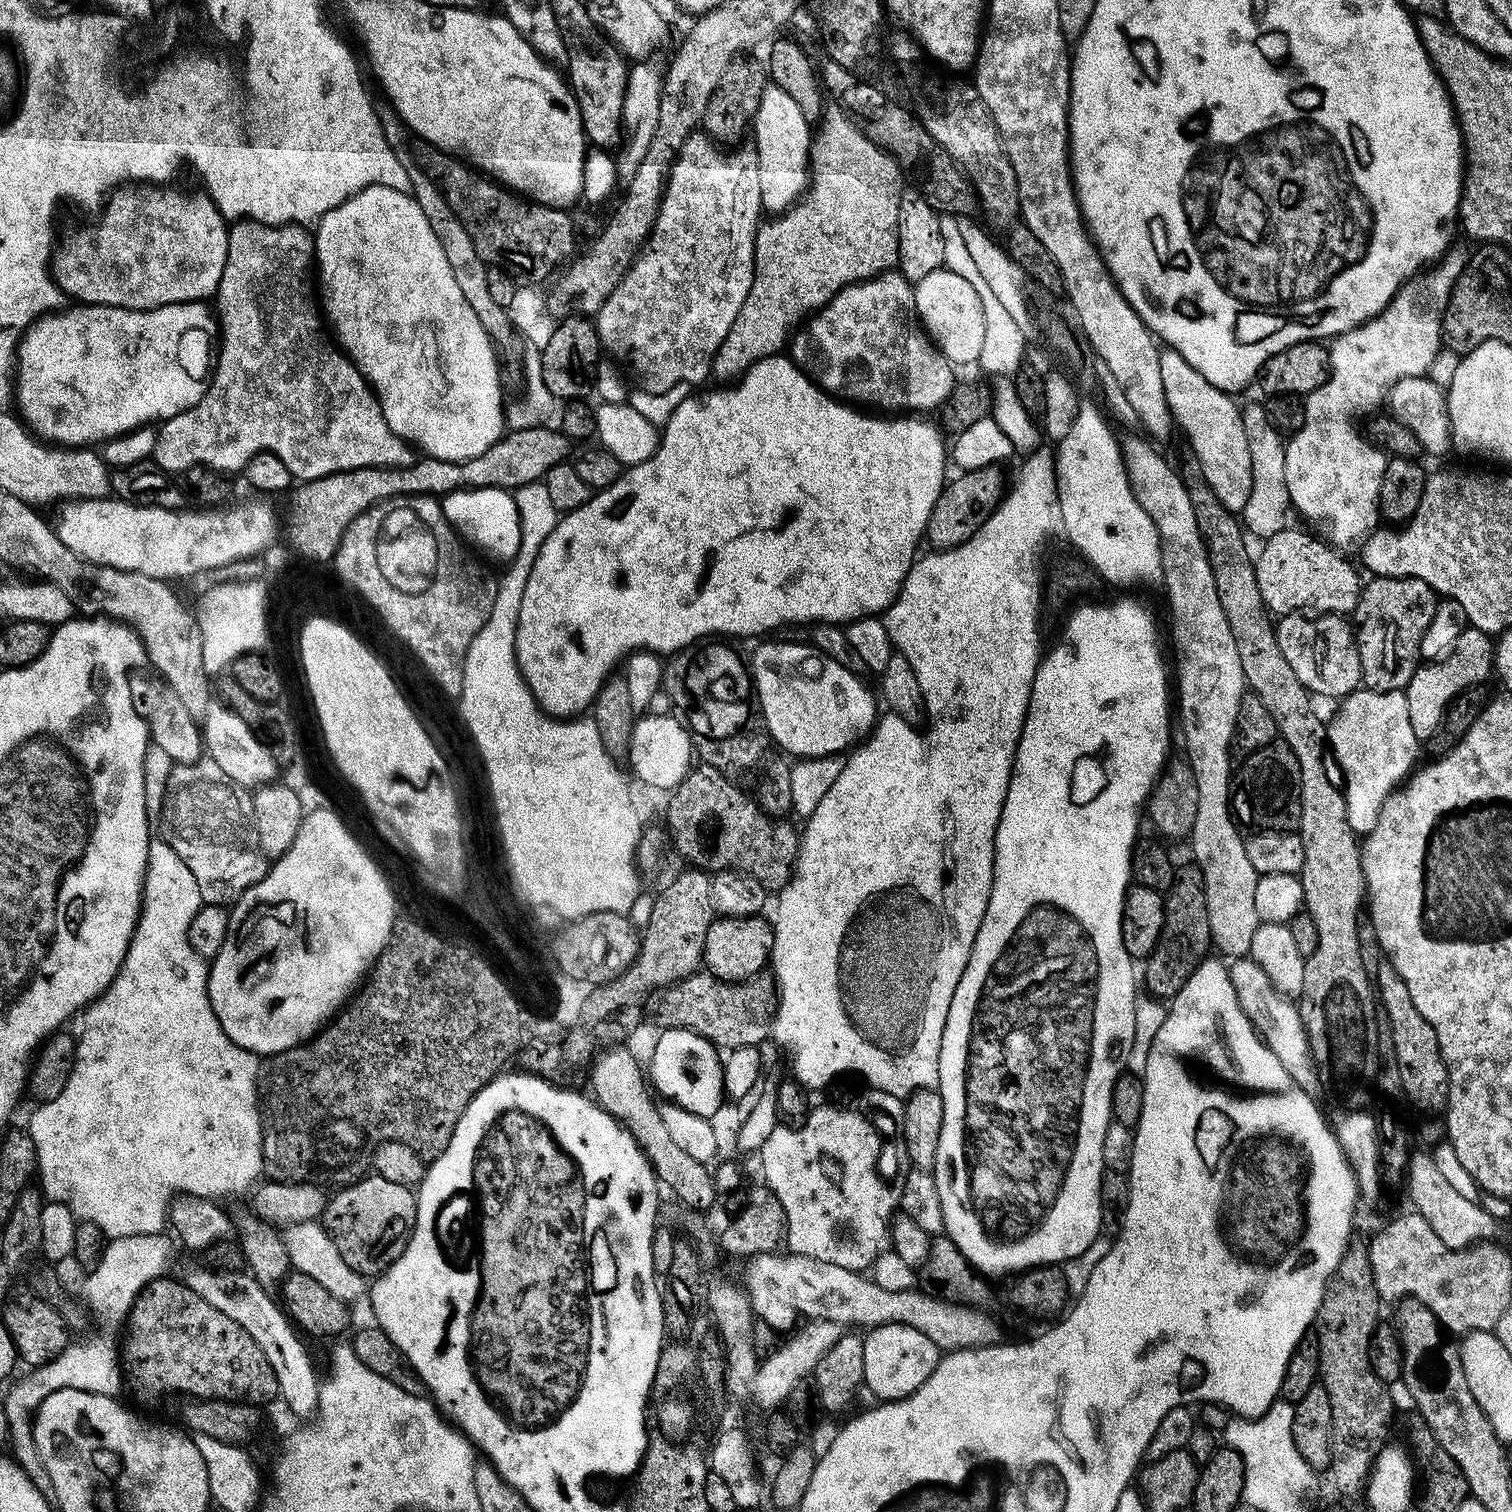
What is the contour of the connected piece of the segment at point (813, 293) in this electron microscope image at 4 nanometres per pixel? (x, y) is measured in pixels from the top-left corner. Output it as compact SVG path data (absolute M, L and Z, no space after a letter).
M839 106L825 107L823 116L814 132L810 153L810 179L807 188L804 190L804 195L791 208L768 218L772 220L765 219L756 229L754 282L750 286L750 294L746 294L746 302L742 302L742 310L738 310L738 318L734 318L734 326L730 326L730 334L726 334L726 342L722 342L718 354L712 360L712 376L715 379L728 380L724 382L739 381L752 364L757 364L758 361L764 360L768 356L783 353L797 325L809 314L815 313L825 304L830 303L843 288L848 288L851 284L858 284L861 280L870 280L874 276L879 276L881 272L895 269L899 262L899 206L905 189L906 177L904 171L900 169L899 162L890 153L882 151L877 144L870 142L866 138L866 134L862 134L860 127L851 120L843 108Z

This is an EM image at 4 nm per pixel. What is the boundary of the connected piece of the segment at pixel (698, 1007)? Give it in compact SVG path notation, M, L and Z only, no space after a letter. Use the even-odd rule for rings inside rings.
M706 970L695 972L651 997L657 1029L685 1028L704 1036L720 1050L756 1048L772 1034L772 1018L778 993L773 977L761 974L741 984L728 984Z

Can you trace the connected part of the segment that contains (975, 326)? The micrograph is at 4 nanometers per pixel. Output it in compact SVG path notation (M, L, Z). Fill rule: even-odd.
M941 267L914 284L916 289L916 314L928 337L937 350L954 366L975 365L982 354L986 317L982 314L982 298L978 298L974 286Z

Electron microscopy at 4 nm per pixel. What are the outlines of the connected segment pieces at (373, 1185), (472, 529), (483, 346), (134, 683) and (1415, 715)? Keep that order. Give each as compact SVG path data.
M375 1174L365 1175L337 1192L324 1208L323 1228L342 1254L343 1262L358 1275L375 1278L406 1250L416 1225L416 1192L409 1185L386 1182L386 1178Z
M460 488L443 497L440 508L449 524L473 549L481 548L490 559L501 562L512 560L518 554L518 542L522 538L520 515L515 495L509 489Z
M375 184L327 212L314 228L314 264L318 269L318 296L322 301L322 312L330 328L332 323L335 343L347 353L364 379L371 384L372 391L376 393L376 401L386 418L386 426L390 426L398 438L411 444L413 449L420 451L421 448L424 456L450 462L478 458L502 439L506 427L504 428L504 392L500 389L500 366L496 362L497 349L486 334L482 322L478 322L478 314L474 314L470 302L466 302L462 295L462 289L454 278L454 270L450 270L450 262L446 262L446 250L442 250L442 242L438 242L438 234L430 230L430 222L426 222L422 206L418 206L411 194Z
M140 672L129 675L128 685L134 710L147 721L153 745L157 745L159 750L176 764L193 764L194 761L200 760L204 754L203 731L192 710L182 702L182 698L178 697L167 681L142 675L144 674Z
M1467 626L1455 640L1451 650L1439 659L1425 663L1425 668L1420 668L1411 673L1408 678L1408 705L1410 706L1410 727L1414 730L1416 737L1422 742L1428 742L1432 735L1441 731L1441 724L1444 721L1445 711L1463 691L1467 690L1470 684L1475 683L1480 676L1478 665L1491 665L1494 660L1494 642L1489 633L1482 632L1475 626Z

